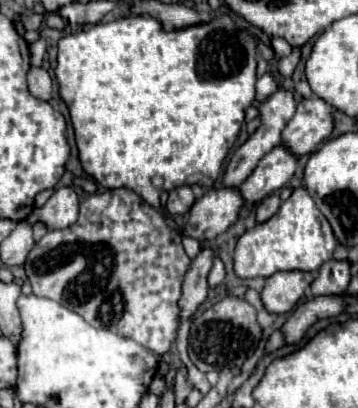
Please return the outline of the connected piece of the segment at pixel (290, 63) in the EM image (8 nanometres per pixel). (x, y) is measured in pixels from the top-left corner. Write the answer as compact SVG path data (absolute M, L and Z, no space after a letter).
M296 46L294 50L292 50L292 54L290 56L286 56L286 58L280 58L280 62L278 62L278 70L280 70L280 74L284 74L284 76L290 76L292 72L294 72L294 68L296 68L296 64L298 64L298 60L300 60L300 46Z

